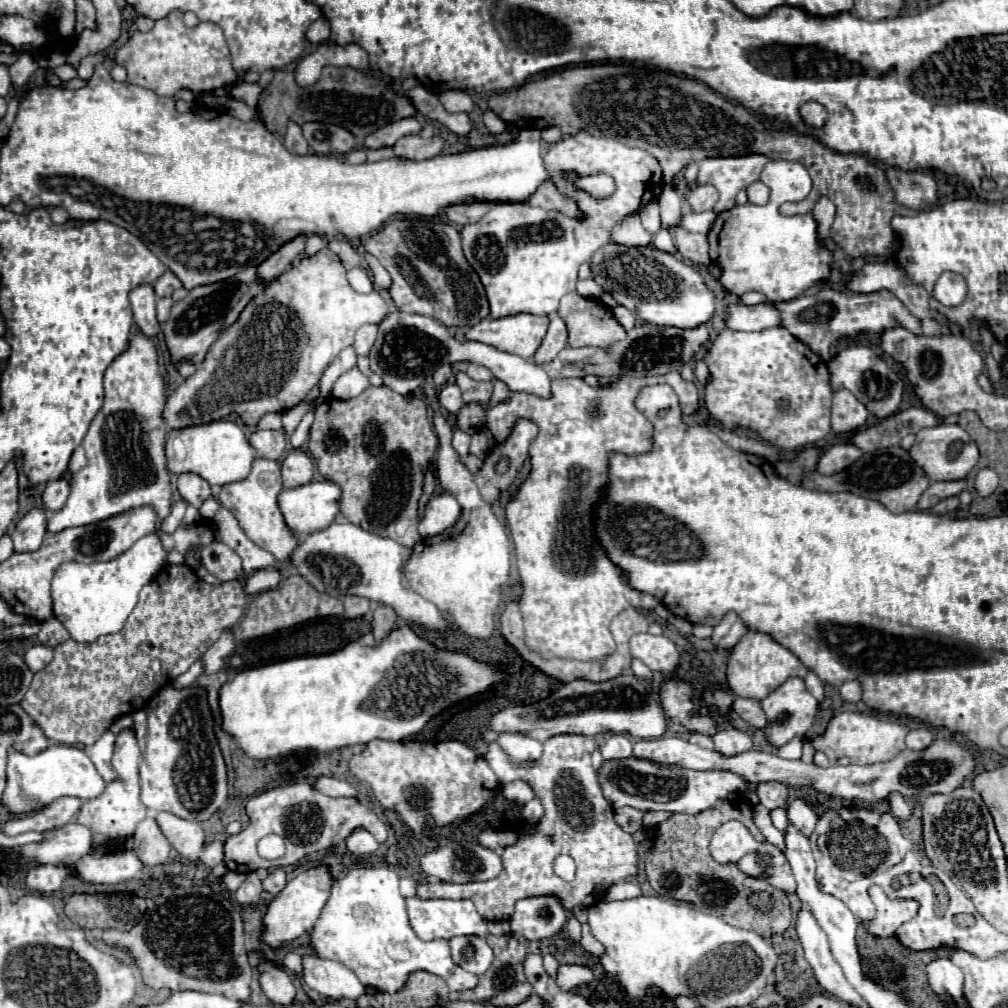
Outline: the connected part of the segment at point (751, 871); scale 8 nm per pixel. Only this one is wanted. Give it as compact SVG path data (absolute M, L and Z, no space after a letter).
M761 852L745 854L745 856L737 862L737 866L739 866L739 870L745 872L747 876L765 878L765 876L767 876L767 870L769 870L769 854L761 854Z

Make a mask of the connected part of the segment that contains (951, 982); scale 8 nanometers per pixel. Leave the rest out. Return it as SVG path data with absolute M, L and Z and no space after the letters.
M949 958L927 964L927 976L937 996L951 996L955 1000L963 996L963 972Z

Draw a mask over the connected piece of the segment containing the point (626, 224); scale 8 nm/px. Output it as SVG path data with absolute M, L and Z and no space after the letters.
M629 214L619 224L613 226L611 242L623 246L649 246L651 234L641 226L639 214Z

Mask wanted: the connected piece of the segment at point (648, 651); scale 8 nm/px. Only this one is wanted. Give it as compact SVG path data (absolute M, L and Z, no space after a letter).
M635 634L631 638L631 656L663 676L669 676L679 668L679 652L665 636Z

